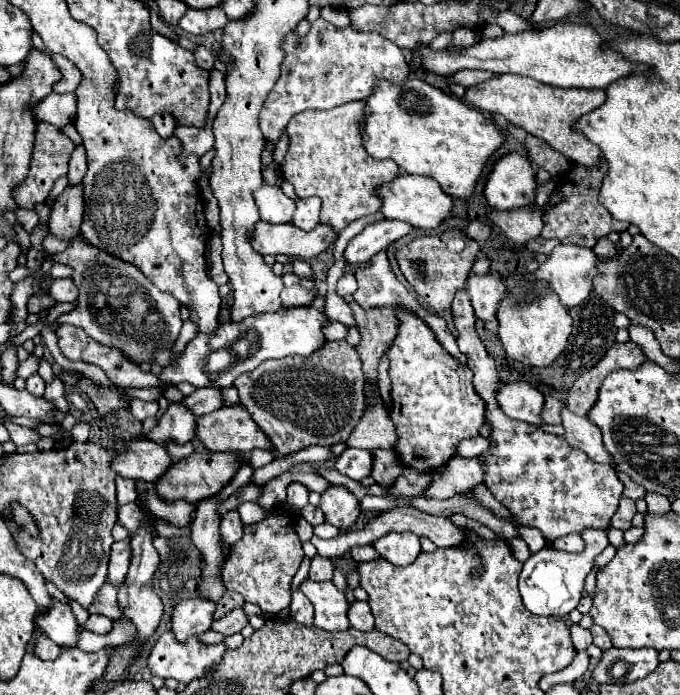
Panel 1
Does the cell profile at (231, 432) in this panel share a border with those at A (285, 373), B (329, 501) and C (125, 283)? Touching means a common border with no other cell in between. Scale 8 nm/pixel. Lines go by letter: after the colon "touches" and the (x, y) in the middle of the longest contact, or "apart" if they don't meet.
A: touches (257, 425)
B: apart
C: apart

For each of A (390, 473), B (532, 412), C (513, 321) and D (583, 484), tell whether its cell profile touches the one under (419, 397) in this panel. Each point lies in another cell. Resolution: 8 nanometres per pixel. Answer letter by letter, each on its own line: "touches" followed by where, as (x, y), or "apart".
A: touches (398, 458)
B: apart
C: apart
D: touches (476, 391)

